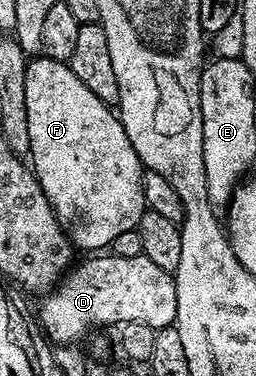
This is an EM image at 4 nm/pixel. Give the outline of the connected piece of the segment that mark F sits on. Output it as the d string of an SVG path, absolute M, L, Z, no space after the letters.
M42 54L28 59L27 69L25 70L25 110L29 113L29 164L33 169L35 176L39 180L41 190L45 190L45 198L53 206L57 214L57 222L63 228L63 232L71 239L72 245L76 249L88 248L88 253L95 254L100 250L110 249L113 238L118 238L120 234L133 232L138 229L144 212L148 211L145 190L143 189L144 166L139 160L137 150L133 150L133 142L129 142L129 134L125 134L125 126L120 122L116 109L110 104L101 102L77 74L73 74L70 63L61 60L51 60L48 56Z

